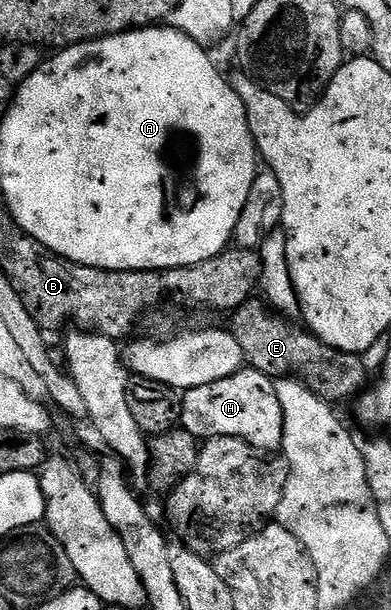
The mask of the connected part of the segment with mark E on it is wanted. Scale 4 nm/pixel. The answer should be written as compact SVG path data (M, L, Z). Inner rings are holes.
M252 297L245 301L245 305L238 307L230 316L229 330L233 337L237 337L237 345L241 345L246 366L253 371L260 371L263 375L270 375L278 381L288 377L301 380L309 390L317 393L327 403L340 405L346 399L354 400L368 386L369 372L365 369L362 355L350 355L341 349L333 349L325 345L315 335L308 333L302 326L294 327L294 322L280 317L267 306L262 298Z

